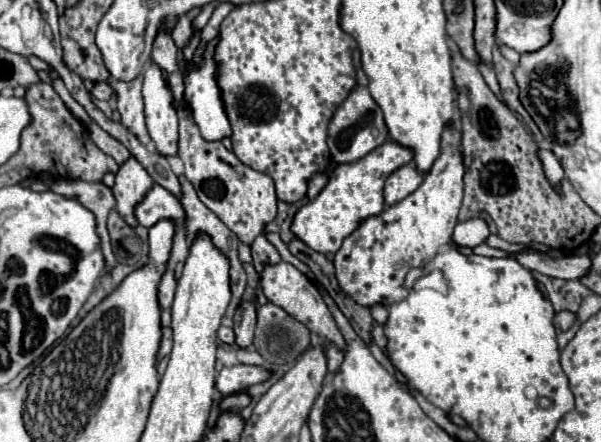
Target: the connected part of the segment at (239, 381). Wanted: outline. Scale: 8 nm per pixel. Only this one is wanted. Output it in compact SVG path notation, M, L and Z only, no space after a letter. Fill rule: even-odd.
M233 365L223 367L219 371L219 377L215 381L215 389L221 395L229 395L241 389L247 389L255 383L261 383L269 377L269 371L265 367L253 367L253 365Z

